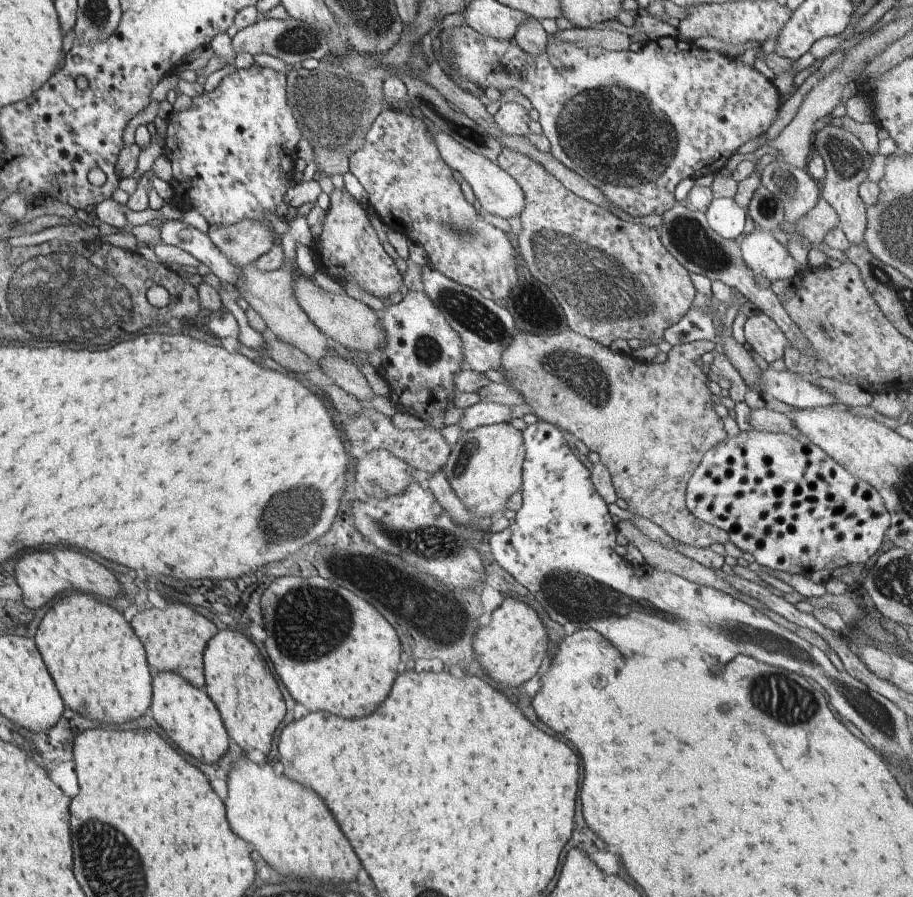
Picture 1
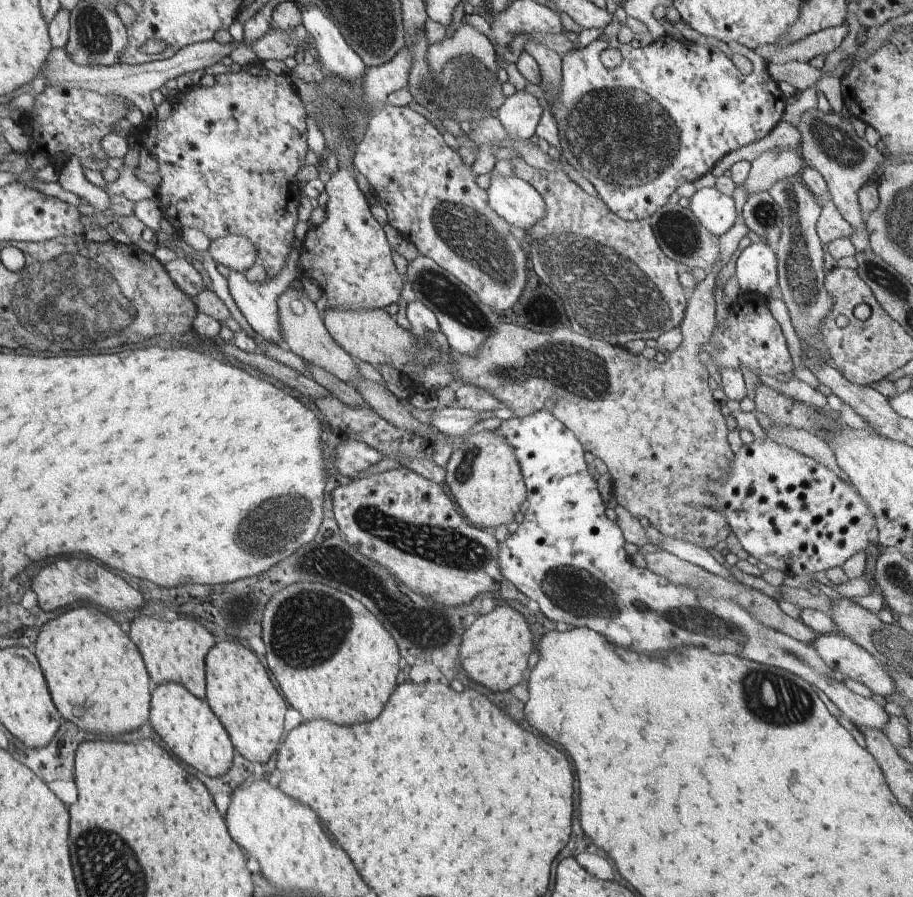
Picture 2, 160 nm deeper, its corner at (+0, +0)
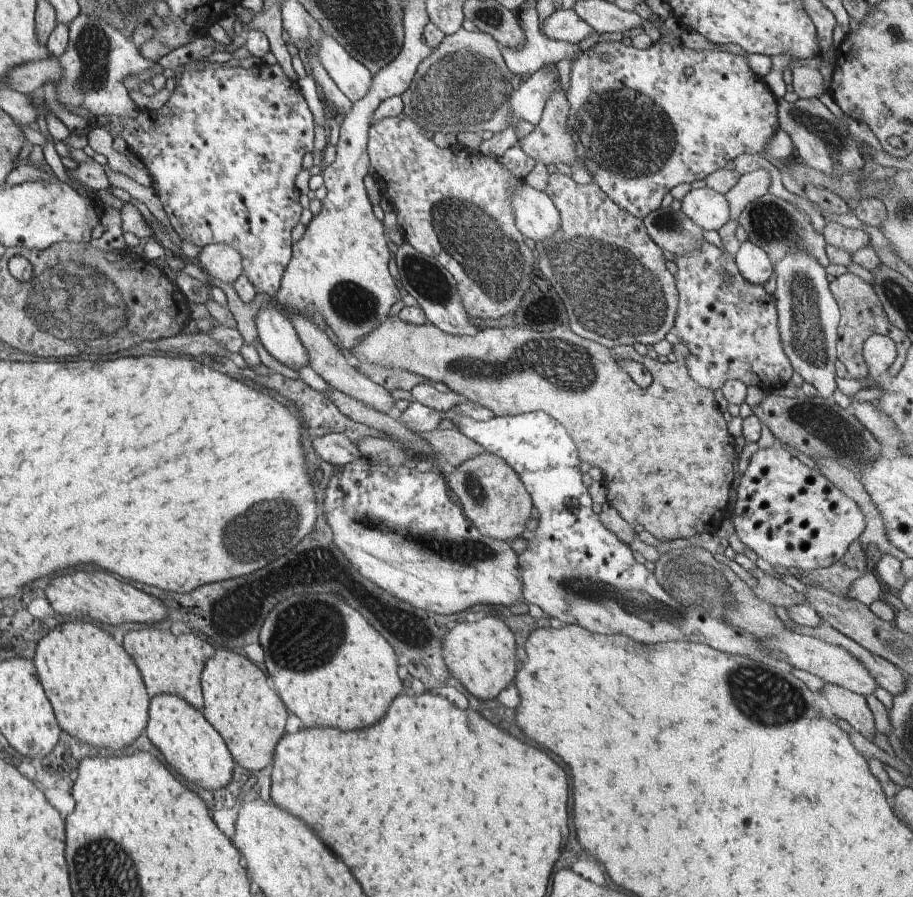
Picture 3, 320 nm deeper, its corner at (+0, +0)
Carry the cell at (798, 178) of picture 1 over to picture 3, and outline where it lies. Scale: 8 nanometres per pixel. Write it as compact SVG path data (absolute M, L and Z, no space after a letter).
M803 248L788 253L774 266L776 286L773 297L781 343L794 372L810 382L823 399L836 392L837 328L841 312L829 289L824 267Z

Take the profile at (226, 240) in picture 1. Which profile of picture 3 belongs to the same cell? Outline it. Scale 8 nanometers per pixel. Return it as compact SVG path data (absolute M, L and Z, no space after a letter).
M212 243L201 247L193 260L205 272L209 280L214 278L221 283L232 285L243 274L241 254L232 245Z

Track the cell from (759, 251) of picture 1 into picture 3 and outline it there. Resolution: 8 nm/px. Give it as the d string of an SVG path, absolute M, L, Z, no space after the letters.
M750 241L743 242L735 255L740 274L752 284L763 285L773 276L775 268L769 256Z

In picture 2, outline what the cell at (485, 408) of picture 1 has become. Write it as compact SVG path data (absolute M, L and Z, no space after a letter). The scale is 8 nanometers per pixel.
M440 406L431 413L431 425L448 437L465 436L480 421L478 413L468 408Z

